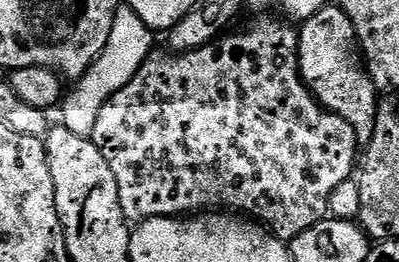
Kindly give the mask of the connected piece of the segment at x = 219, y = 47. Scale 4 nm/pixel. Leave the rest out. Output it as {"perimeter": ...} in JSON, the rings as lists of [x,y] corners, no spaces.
{"perimeter":[[[278,17],[255,19],[258,20],[248,24],[243,31],[238,31],[235,35],[227,34],[195,51],[165,53],[166,55],[152,53],[146,58],[144,65],[140,65],[136,77],[132,77],[132,81],[128,81],[124,89],[117,91],[104,105],[104,109],[100,109],[100,117],[96,117],[96,129],[92,138],[96,149],[104,153],[104,161],[108,161],[112,174],[116,176],[116,189],[120,189],[120,205],[124,209],[124,217],[131,224],[137,225],[146,219],[161,215],[186,217],[191,213],[205,212],[207,209],[229,209],[265,225],[279,239],[289,241],[304,233],[304,229],[312,229],[312,225],[316,225],[331,214],[330,198],[337,193],[338,186],[350,174],[350,178],[355,174],[356,164],[360,159],[357,133],[344,117],[326,110],[299,75],[299,32],[289,22]]]}

